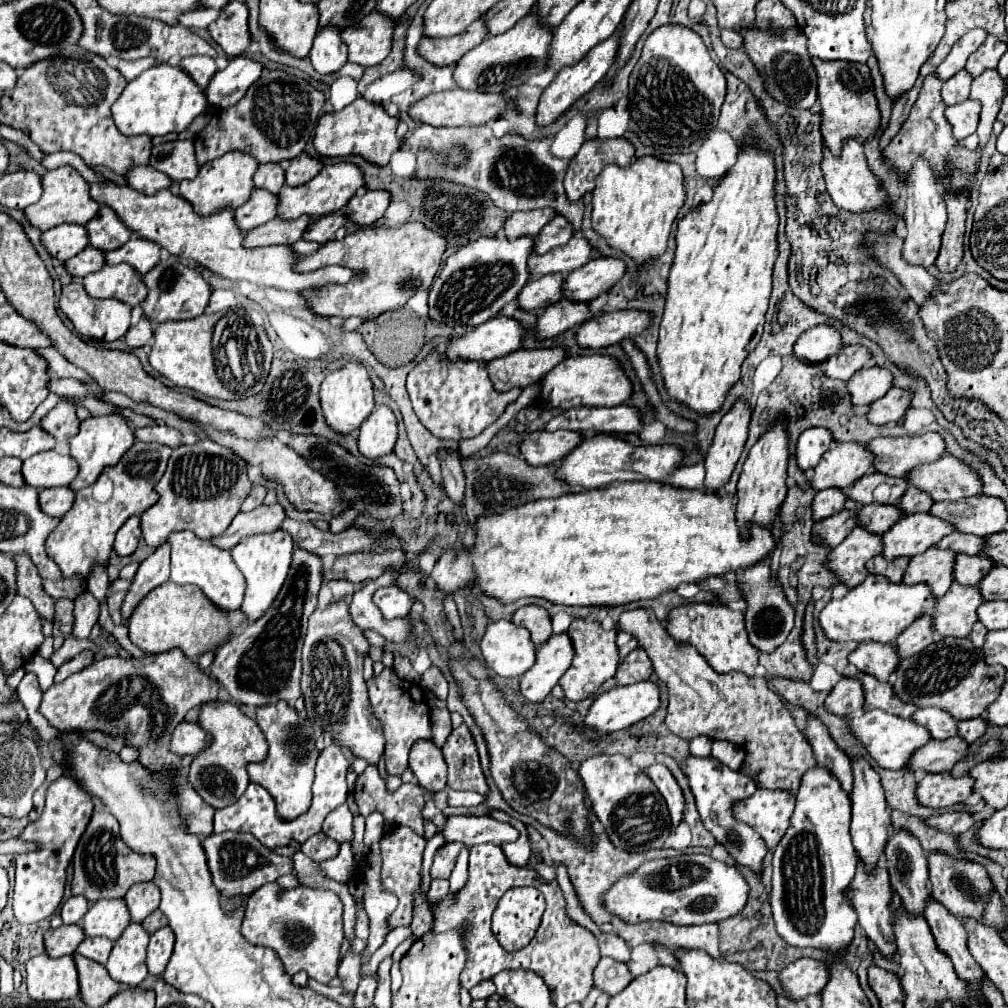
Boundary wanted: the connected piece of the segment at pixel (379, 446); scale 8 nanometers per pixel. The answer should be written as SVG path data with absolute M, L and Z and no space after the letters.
M382 404L376 406L372 414L360 424L358 448L366 458L378 458L394 450L396 438L396 416L386 404Z

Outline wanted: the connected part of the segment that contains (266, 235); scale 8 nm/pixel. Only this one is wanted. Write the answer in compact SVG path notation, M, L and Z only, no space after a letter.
M274 218L256 230L246 232L244 246L270 246L270 244L294 244L302 238L308 228L310 218L296 218L292 222L284 222L284 218Z

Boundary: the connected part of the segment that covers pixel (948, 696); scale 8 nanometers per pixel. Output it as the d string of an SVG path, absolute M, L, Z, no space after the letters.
M942 638L930 644L924 652L900 660L896 670L898 680L894 692L900 694L904 702L912 702L918 708L936 706L950 712L956 720L970 720L984 714L984 710L996 700L998 690L980 692L986 678L1004 678L1006 670L1002 666L988 666L984 662L982 648L976 648L970 638Z

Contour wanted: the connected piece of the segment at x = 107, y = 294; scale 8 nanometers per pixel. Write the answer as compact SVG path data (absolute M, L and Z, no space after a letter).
M104 266L102 270L82 278L88 294L92 298L116 298L132 308L140 306L144 300L144 280L132 266Z

